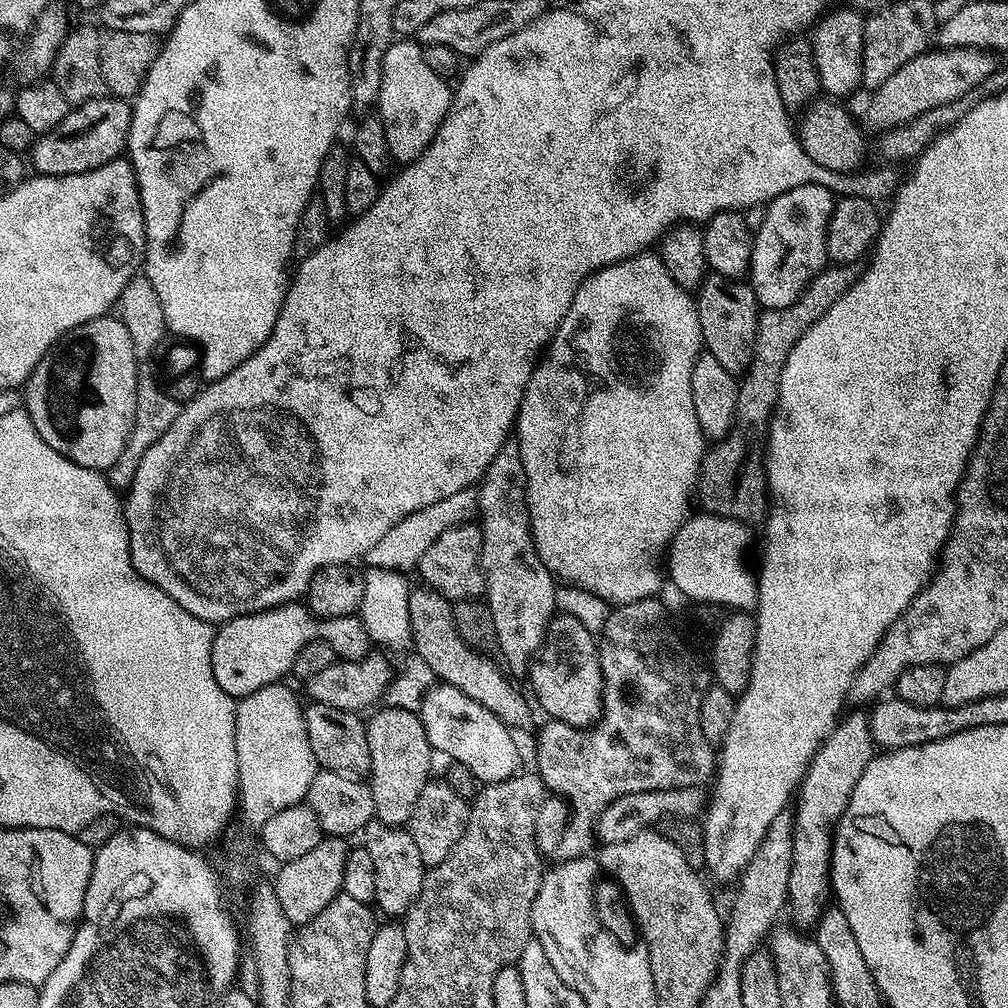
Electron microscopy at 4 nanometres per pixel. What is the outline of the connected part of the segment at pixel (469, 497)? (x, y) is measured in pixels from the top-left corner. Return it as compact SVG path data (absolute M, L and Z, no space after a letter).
M473 486L466 490L458 490L458 494L450 494L450 498L442 498L442 502L433 502L431 506L422 506L422 510L414 510L414 514L406 514L390 531L370 550L364 553L362 560L368 568L394 570L405 574L411 573L419 565L422 554L430 550L437 538L446 534L459 524L469 523L480 511L480 490Z

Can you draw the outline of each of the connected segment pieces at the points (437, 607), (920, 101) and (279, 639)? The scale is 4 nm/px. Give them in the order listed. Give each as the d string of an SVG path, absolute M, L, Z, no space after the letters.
M413 587L408 594L410 598L410 644L411 647L412 644L416 647L416 652L420 655L419 663L429 668L437 681L462 690L462 694L486 706L486 710L490 710L509 728L519 730L528 720L528 704L524 701L523 694L511 684L513 681L503 671L500 673L488 661L491 659L469 649L468 644L460 637L456 629L452 613L453 601L447 600L445 596L438 594L430 587L419 587Z
M945 48L910 58L906 66L894 70L894 74L875 85L873 92L876 93L869 98L868 109L864 112L869 126L876 128L877 133L886 132L910 122L910 118L918 118L918 114L926 114L926 110L934 110L934 106L946 106L970 94L970 90L998 71L996 56L995 51L987 48Z
M300 602L280 604L267 612L235 616L219 625L215 634L212 643L214 682L234 698L249 696L254 690L262 690L262 686L283 681L284 675L287 677L292 671L298 650L319 636L328 641L336 657L342 660L360 660L370 652L370 641L359 615L330 618L321 623Z

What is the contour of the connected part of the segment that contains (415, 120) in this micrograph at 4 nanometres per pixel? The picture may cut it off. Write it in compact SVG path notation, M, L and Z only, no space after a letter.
M412 38L393 39L386 50L386 58L382 58L378 115L388 127L386 142L397 165L411 164L420 157L442 126L448 108L452 105L453 89L450 84L448 88L447 82L439 74L452 73L458 63L460 58L448 46L427 45L422 49Z

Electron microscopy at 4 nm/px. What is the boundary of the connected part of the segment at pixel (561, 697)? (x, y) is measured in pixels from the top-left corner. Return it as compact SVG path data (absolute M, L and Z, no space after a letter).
M560 612L548 623L544 641L526 673L532 679L532 692L545 717L561 720L571 728L591 728L604 709L604 683L600 669L597 637L582 622Z

